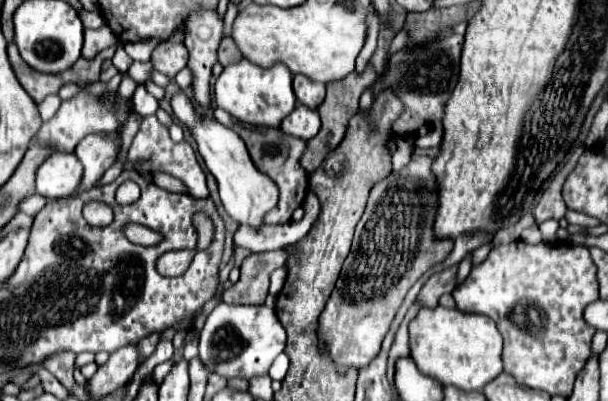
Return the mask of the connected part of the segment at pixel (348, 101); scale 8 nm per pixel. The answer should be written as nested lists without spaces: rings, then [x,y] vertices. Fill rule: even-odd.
[[[368,62],[368,66],[364,68],[362,74],[358,72],[352,72],[348,74],[346,78],[338,80],[338,82],[328,82],[326,84],[326,100],[322,102],[322,106],[318,106],[318,112],[320,112],[320,118],[322,118],[322,128],[320,132],[308,140],[308,146],[306,146],[306,152],[302,156],[302,166],[306,168],[308,174],[312,174],[320,162],[342,142],[342,138],[346,136],[346,128],[348,128],[348,120],[358,112],[358,100],[362,96],[362,92],[378,78],[372,62]]]

